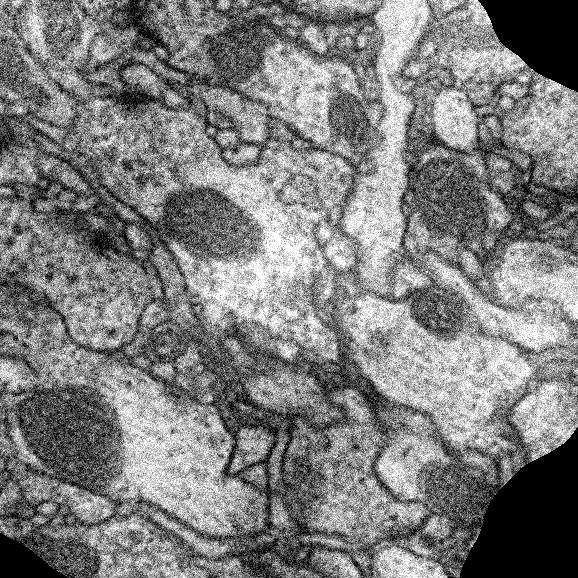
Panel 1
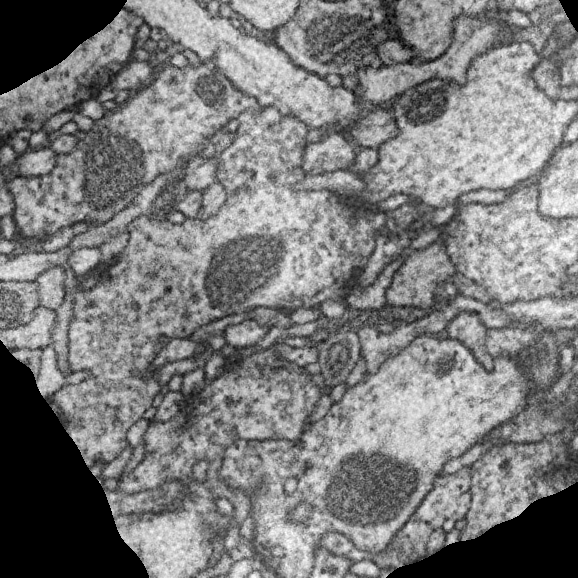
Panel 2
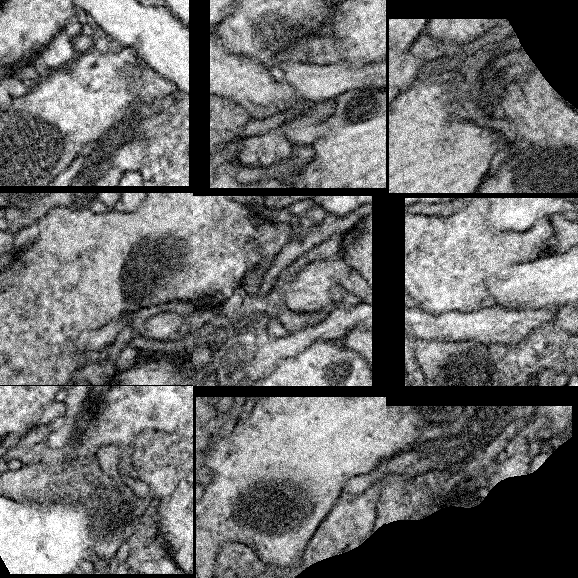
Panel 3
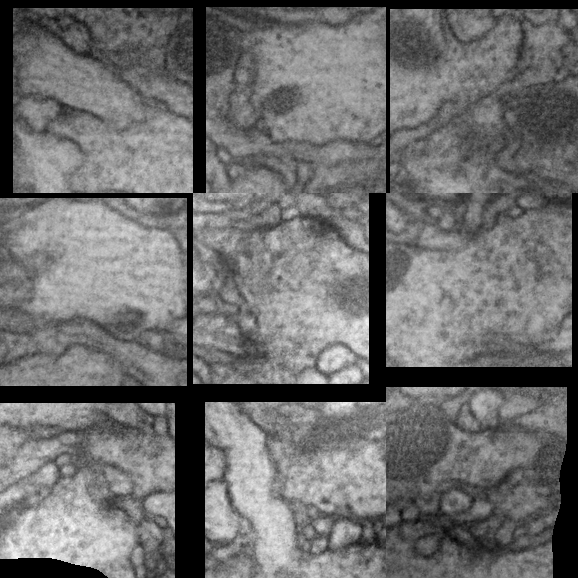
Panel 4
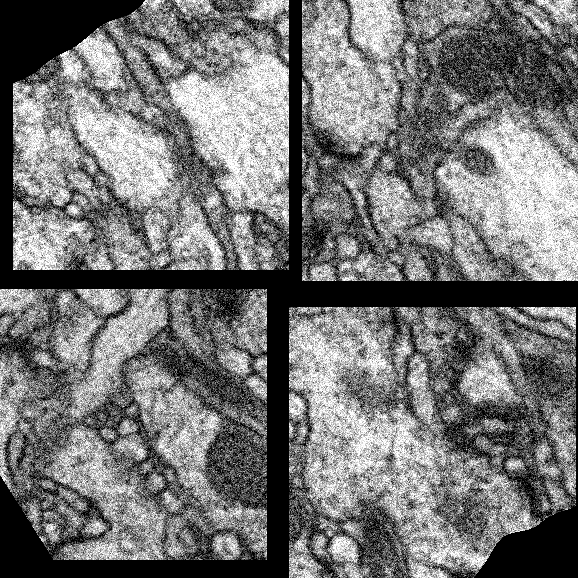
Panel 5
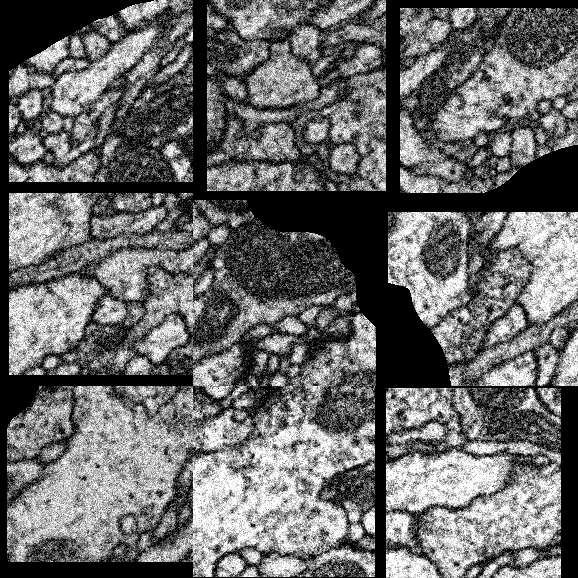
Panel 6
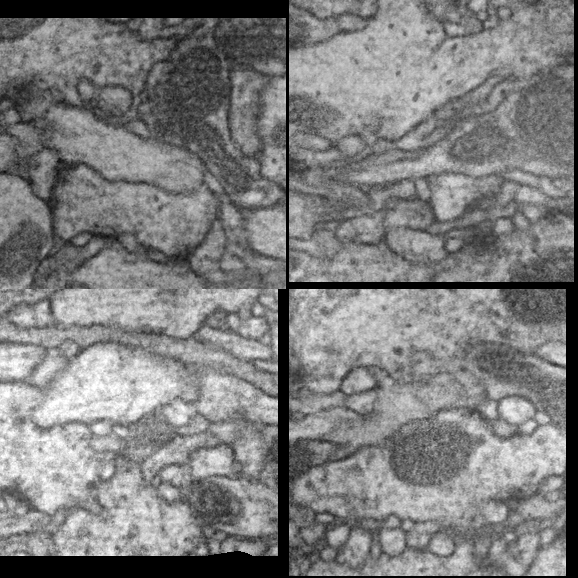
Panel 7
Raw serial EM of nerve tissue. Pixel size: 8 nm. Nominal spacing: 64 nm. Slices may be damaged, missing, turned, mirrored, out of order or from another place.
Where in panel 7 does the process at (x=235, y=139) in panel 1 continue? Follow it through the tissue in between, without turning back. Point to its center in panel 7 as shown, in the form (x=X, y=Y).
(x=363, y=403)

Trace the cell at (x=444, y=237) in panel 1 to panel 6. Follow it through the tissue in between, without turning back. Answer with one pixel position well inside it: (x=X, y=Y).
(x=173, y=333)

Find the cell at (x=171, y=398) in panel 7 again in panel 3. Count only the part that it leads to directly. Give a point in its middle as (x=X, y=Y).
(x=361, y=25)

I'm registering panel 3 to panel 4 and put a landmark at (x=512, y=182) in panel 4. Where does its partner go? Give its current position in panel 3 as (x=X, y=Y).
(x=104, y=434)

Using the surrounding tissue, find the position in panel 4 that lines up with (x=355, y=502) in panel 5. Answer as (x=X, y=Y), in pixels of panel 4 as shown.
(x=461, y=347)

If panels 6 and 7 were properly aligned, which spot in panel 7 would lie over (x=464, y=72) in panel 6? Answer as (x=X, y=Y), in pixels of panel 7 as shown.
(x=339, y=452)

